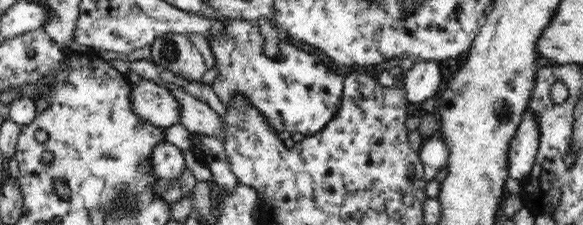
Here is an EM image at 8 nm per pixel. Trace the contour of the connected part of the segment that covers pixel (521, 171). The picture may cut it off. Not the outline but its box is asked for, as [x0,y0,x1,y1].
[509,110,539,181]

